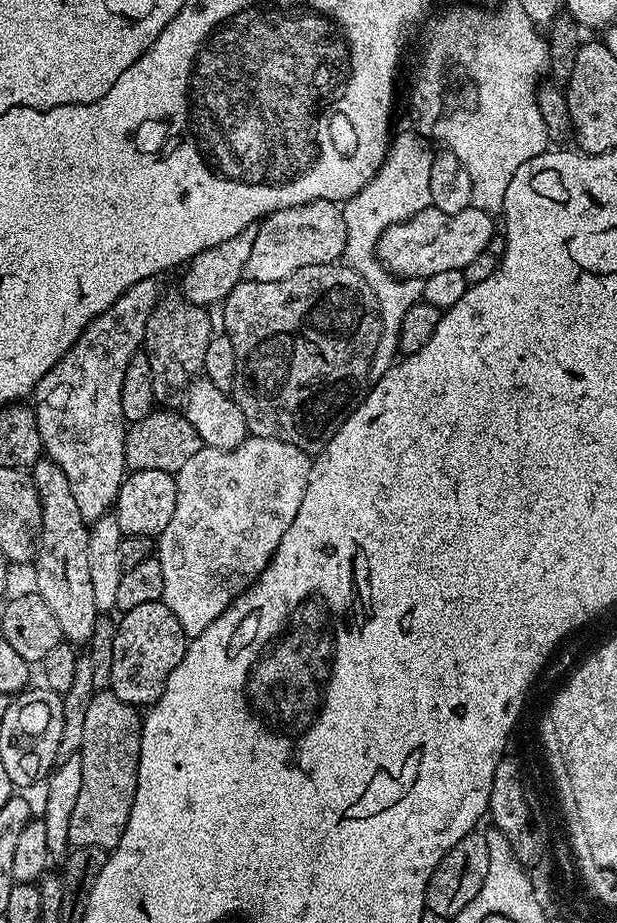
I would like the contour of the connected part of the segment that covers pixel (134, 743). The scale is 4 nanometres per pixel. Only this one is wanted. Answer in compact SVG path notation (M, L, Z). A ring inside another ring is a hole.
M111 690L97 691L96 695L90 698L90 706L86 706L86 726L82 726L82 746L78 755L82 758L82 791L78 793L78 798L74 802L74 810L70 814L70 838L69 845L72 848L84 846L102 847L107 850L114 849L122 838L126 830L126 822L130 822L130 810L134 810L134 794L138 790L138 762L140 761L140 751L142 750L142 716L137 705L122 702L122 698L115 696Z

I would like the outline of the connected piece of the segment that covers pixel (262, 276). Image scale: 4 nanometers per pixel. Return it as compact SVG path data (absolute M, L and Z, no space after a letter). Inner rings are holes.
M311 200L309 204L269 212L259 221L244 274L254 282L278 282L278 278L290 278L302 266L337 263L344 255L345 246L343 207L335 200Z

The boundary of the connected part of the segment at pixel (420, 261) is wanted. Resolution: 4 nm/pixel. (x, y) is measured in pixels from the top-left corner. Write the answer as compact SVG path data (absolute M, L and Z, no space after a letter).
M428 207L406 222L390 226L382 234L376 254L393 276L423 282L430 274L441 270L458 270L470 266L478 254L487 252L492 237L497 235L498 224L493 213L470 207L458 214L444 214Z

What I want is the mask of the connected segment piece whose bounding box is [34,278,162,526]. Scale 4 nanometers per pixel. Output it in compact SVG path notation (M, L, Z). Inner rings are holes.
M153 278L130 286L118 302L89 322L78 342L66 349L64 357L34 389L34 411L43 451L47 459L62 466L78 511L90 526L113 511L116 495L124 484L126 421L122 414L122 377L130 358L141 351L146 322L150 322L150 314L162 299L160 282Z

